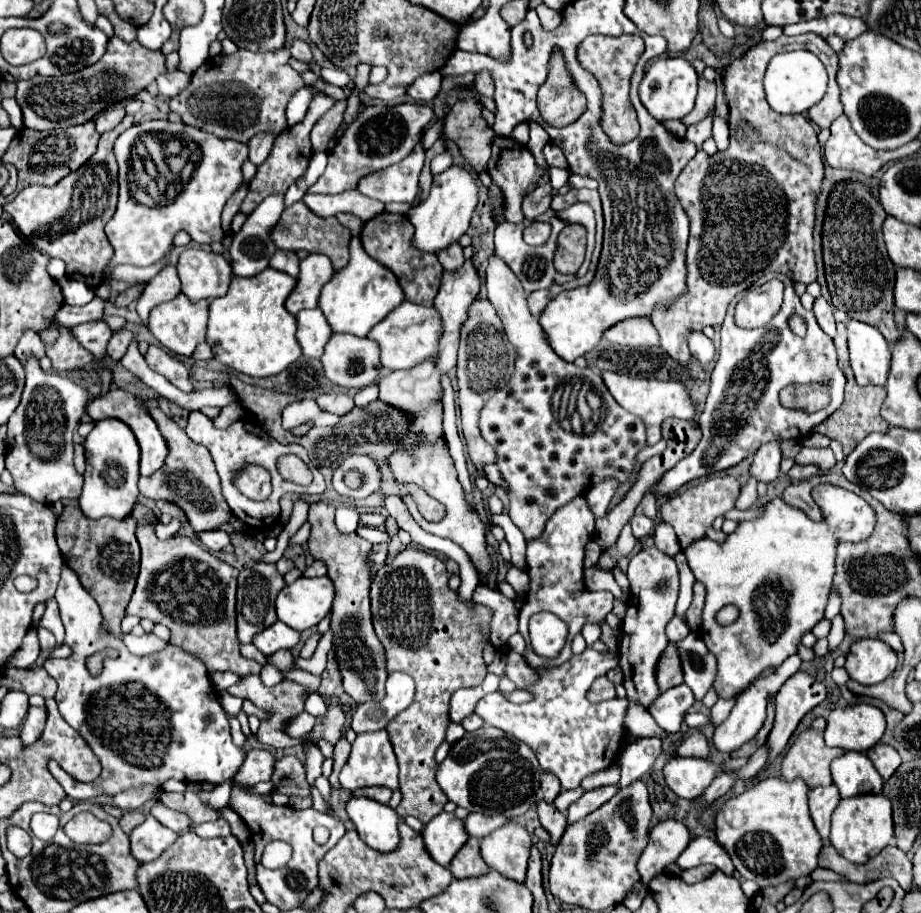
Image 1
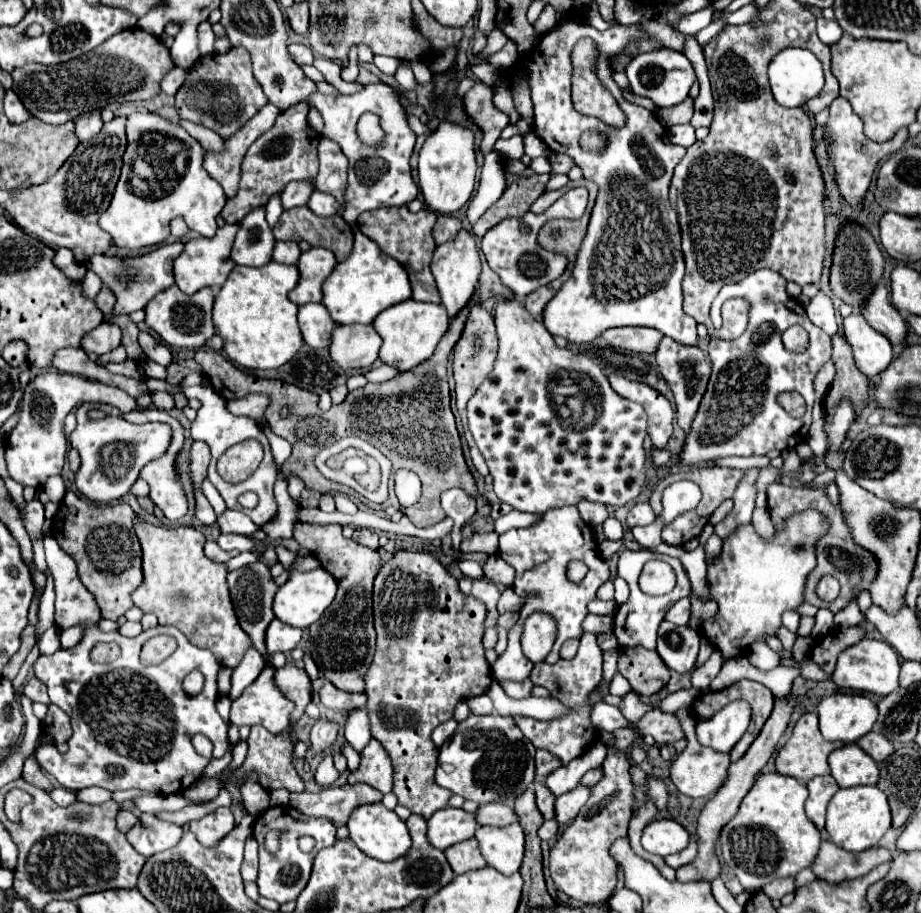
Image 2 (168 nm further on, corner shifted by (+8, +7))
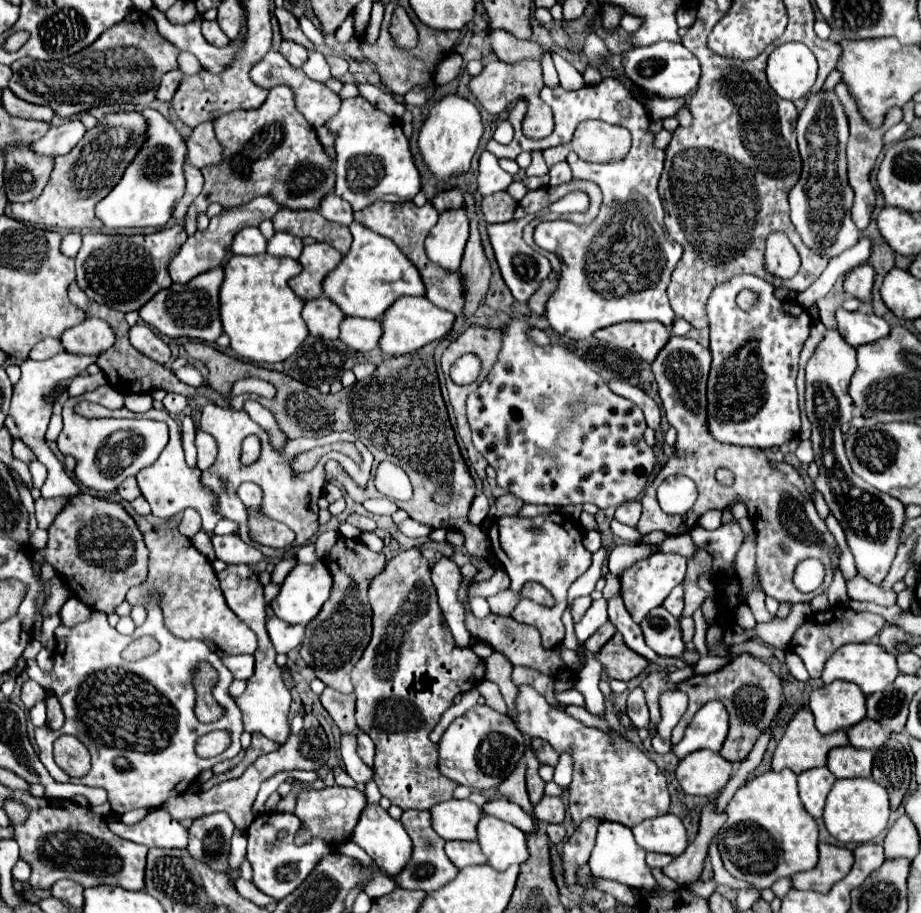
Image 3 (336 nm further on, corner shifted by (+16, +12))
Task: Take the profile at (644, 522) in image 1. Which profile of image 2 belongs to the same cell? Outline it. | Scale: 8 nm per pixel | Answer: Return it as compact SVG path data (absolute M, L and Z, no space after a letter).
M638 502L634 508L630 508L630 512L628 512L628 516L626 516L626 524L628 524L628 528L632 528L632 526L648 526L648 524L652 524L654 522L654 512L652 512L652 508L648 506L648 502Z

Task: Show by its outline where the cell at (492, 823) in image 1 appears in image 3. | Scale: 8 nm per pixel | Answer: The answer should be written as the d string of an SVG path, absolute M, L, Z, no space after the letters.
M508 799L486 801L484 807L482 807L482 811L484 811L486 815L494 815L494 817L498 817L498 819L502 819L502 821L508 821L508 823L516 825L518 829L522 829L522 831L526 831L526 833L530 833L530 831L536 829L532 817L526 815L518 805L510 803Z

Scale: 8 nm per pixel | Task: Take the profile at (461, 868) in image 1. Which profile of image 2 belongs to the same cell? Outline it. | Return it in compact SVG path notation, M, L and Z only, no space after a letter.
M476 838L460 842L460 844L454 844L452 848L446 850L446 858L448 858L448 862L450 862L450 866L452 866L452 870L456 874L464 874L464 872L478 870L478 868L486 866L486 860L480 854Z

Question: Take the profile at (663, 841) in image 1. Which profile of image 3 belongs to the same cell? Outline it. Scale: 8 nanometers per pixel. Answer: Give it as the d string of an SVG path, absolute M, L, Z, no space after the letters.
M672 813L642 821L632 829L632 833L636 837L636 843L642 849L654 851L654 853L670 853L676 857L684 853L688 845L686 829L682 821Z

